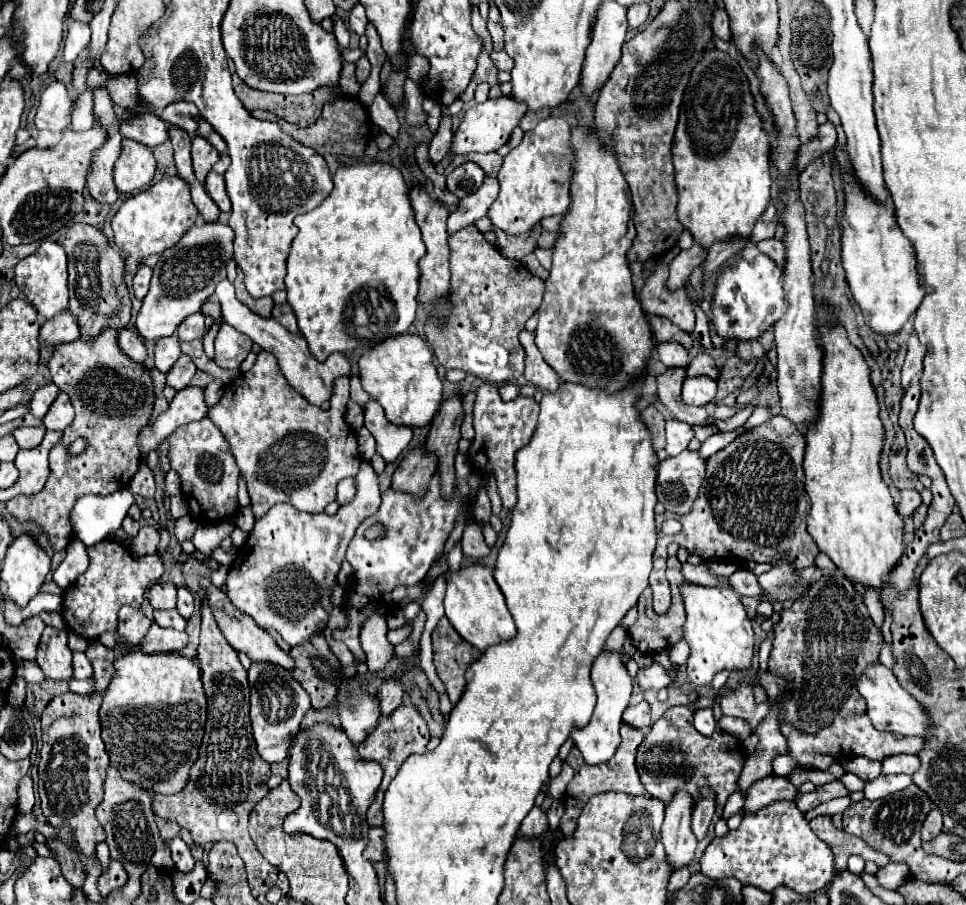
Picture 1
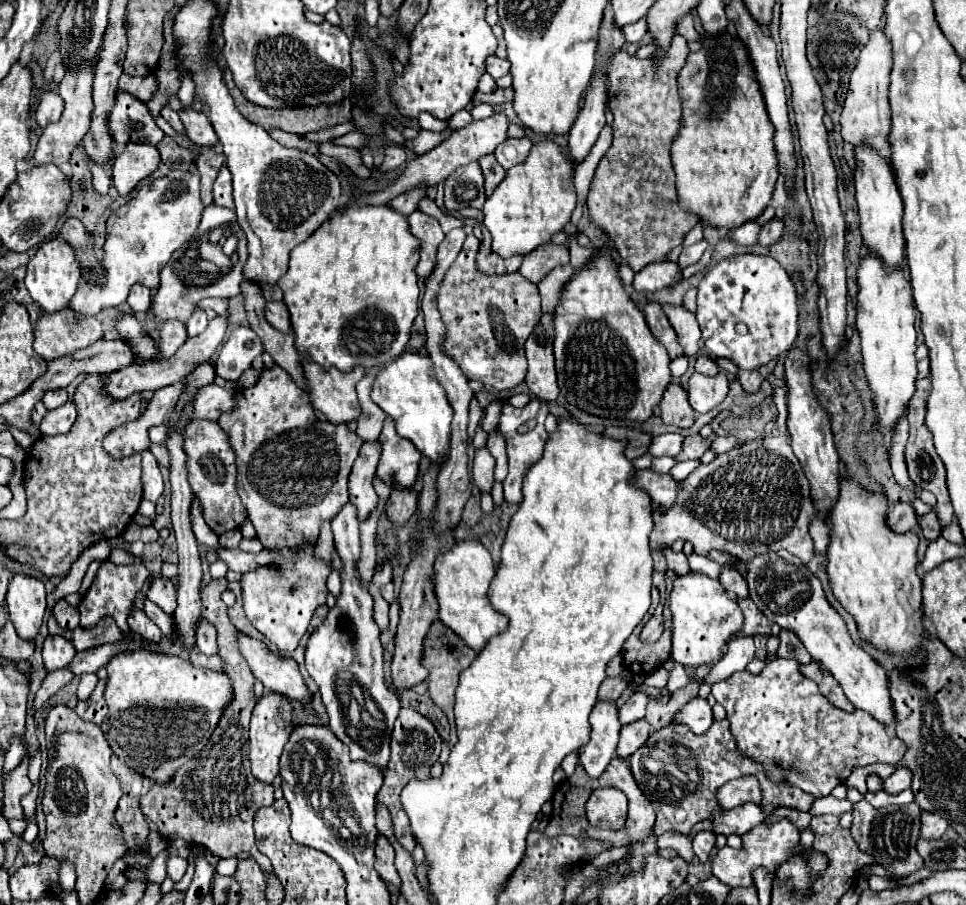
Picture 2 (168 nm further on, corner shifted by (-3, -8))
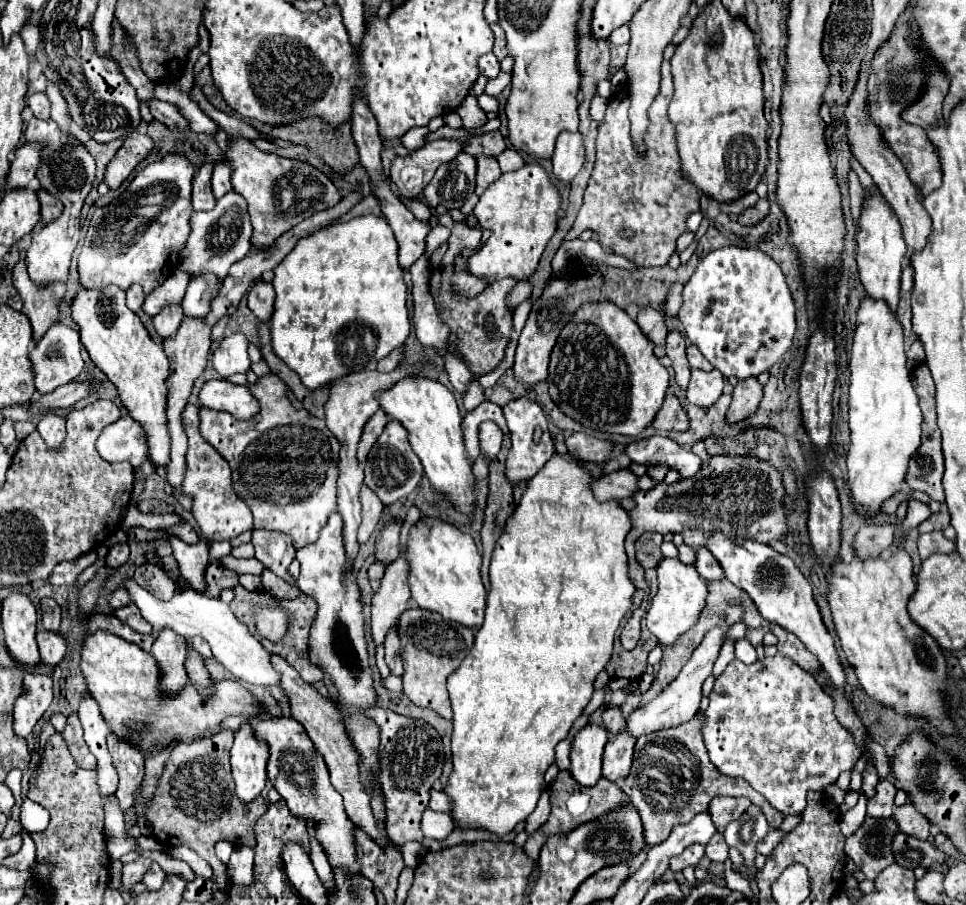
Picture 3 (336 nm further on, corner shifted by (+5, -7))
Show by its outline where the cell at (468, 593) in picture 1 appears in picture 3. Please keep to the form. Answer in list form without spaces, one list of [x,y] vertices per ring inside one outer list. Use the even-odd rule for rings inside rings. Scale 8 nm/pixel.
[[[424,519],[410,529],[408,549],[404,557],[410,563],[408,583],[412,599],[422,609],[440,613],[446,621],[470,629],[478,629],[482,625],[486,607],[486,589],[480,581],[482,557],[470,535],[440,519]]]

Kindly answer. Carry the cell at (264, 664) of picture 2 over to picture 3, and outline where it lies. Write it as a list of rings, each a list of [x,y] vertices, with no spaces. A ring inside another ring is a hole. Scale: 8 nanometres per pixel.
[[[274,655],[270,661],[272,661],[274,669],[280,673],[280,689],[288,697],[292,717],[304,725],[304,729],[310,735],[310,739],[314,741],[318,753],[322,753],[322,757],[324,757],[324,761],[328,765],[328,771],[330,771],[330,781],[344,797],[344,807],[346,807],[348,817],[356,825],[360,825],[362,831],[366,831],[370,837],[374,837],[380,845],[388,845],[386,837],[382,837],[382,833],[378,833],[378,829],[374,827],[374,815],[372,815],[372,809],[370,809],[370,797],[366,797],[364,787],[360,783],[358,753],[354,751],[354,747],[352,747],[352,743],[350,743],[350,739],[348,739],[348,735],[344,731],[338,707],[334,705],[334,701],[330,697],[320,695],[312,685],[304,683],[300,679],[300,675],[296,673],[296,669],[292,665],[288,665],[280,655]]]

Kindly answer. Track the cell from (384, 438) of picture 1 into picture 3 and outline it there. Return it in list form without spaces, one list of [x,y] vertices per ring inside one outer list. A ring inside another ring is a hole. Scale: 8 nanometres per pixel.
[[[390,419],[386,423],[382,435],[378,437],[376,445],[368,453],[368,459],[364,465],[364,483],[380,497],[380,501],[384,505],[392,505],[394,501],[408,497],[416,489],[416,485],[420,483],[422,475],[424,475],[422,463],[414,455],[414,451],[410,449],[406,429],[396,419]]]

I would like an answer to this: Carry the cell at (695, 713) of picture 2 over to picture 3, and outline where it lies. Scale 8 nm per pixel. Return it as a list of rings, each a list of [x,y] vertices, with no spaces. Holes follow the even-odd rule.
[[[712,629],[704,637],[704,641],[698,645],[698,649],[690,657],[690,661],[684,665],[684,669],[680,671],[680,675],[654,701],[650,701],[648,705],[642,705],[640,709],[636,709],[636,711],[632,711],[628,715],[628,725],[626,725],[628,733],[632,733],[634,737],[640,737],[640,735],[646,735],[646,733],[652,733],[652,731],[678,727],[682,723],[688,723],[698,713],[700,701],[702,701],[700,689],[702,689],[704,679],[712,673],[712,665],[714,665],[718,653],[720,653],[724,633],[726,633],[726,629]]]

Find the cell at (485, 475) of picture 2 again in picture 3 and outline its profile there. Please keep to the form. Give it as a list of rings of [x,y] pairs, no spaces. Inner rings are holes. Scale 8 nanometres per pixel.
[[[484,421],[480,425],[480,455],[486,457],[488,461],[494,461],[494,457],[500,451],[500,443],[502,443],[502,429],[492,423],[492,421]]]

